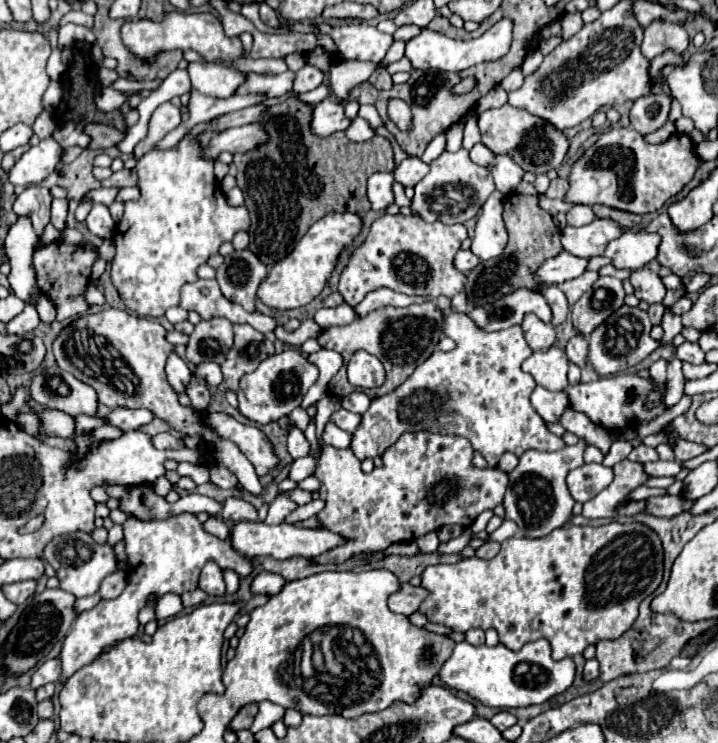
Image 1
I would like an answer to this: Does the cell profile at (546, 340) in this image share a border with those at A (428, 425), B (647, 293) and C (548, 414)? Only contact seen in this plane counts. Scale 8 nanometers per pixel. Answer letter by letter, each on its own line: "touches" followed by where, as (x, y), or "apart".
A: touches (525, 339)
B: apart
C: apart

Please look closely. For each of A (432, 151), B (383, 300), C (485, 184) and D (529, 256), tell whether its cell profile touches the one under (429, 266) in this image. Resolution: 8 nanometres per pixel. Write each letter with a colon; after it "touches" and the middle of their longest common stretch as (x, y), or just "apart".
A: apart
B: touches (393, 291)
C: touches (436, 221)
D: touches (464, 282)

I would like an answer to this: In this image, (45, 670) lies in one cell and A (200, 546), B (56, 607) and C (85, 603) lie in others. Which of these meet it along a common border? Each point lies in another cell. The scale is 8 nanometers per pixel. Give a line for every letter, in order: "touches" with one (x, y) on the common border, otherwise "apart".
A: touches (60, 666)
B: touches (40, 663)
C: apart

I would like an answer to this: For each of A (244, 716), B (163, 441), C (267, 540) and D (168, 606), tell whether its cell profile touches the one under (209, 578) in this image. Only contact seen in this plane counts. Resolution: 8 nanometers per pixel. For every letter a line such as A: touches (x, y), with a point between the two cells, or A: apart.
A: apart
B: apart
C: apart
D: apart

